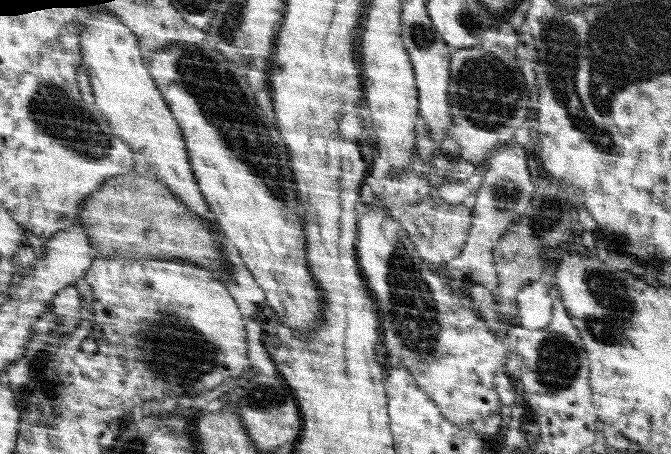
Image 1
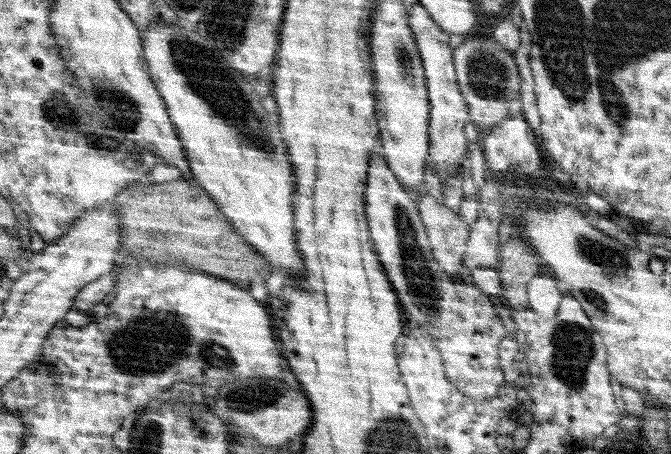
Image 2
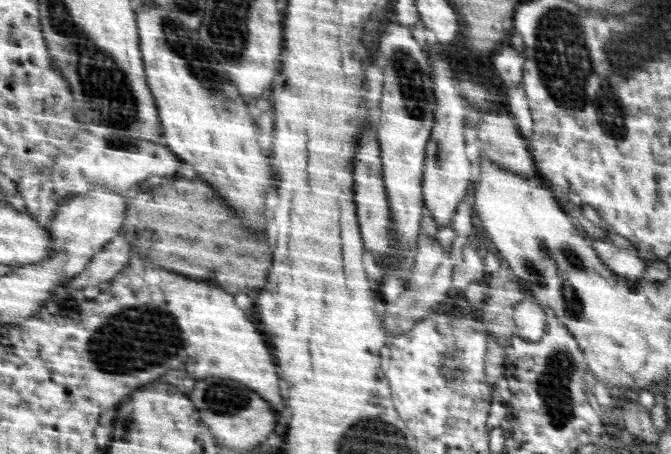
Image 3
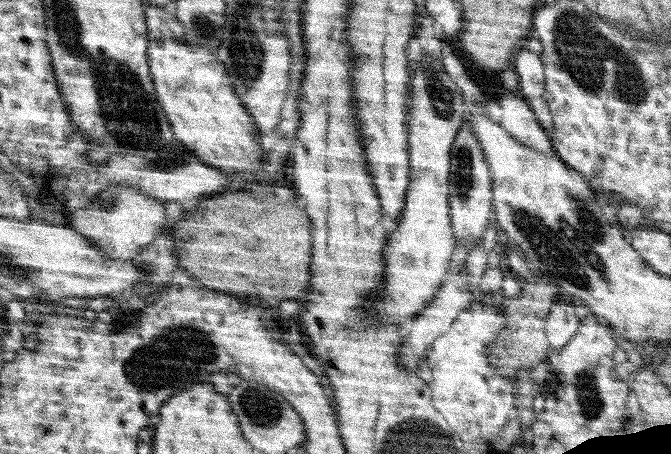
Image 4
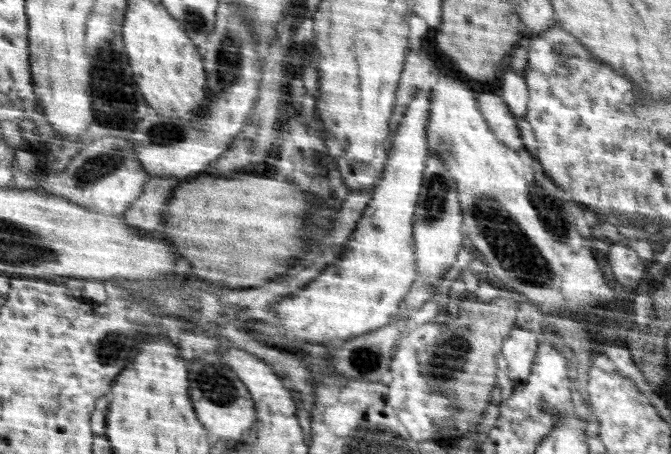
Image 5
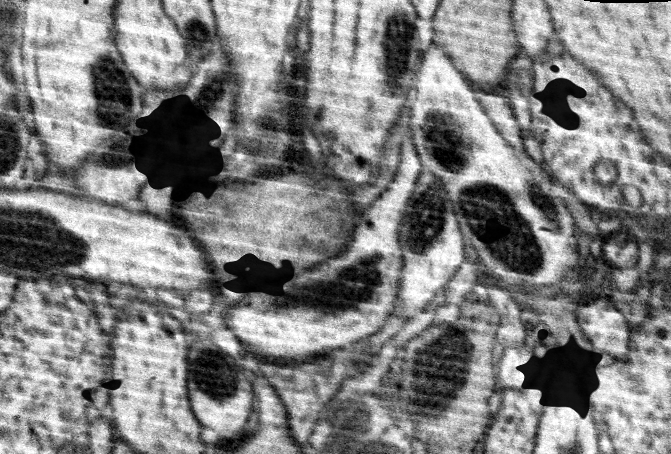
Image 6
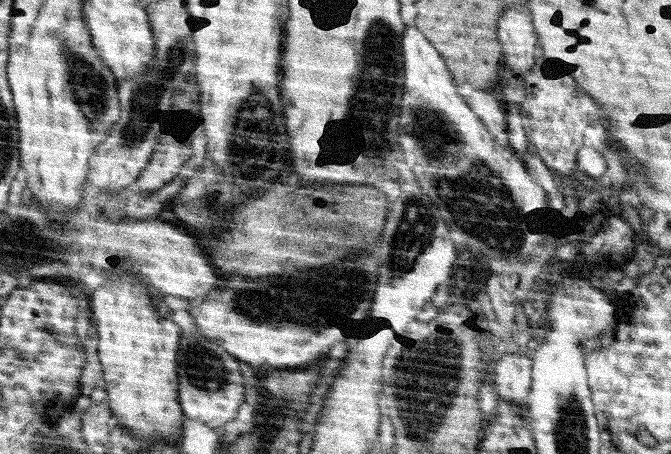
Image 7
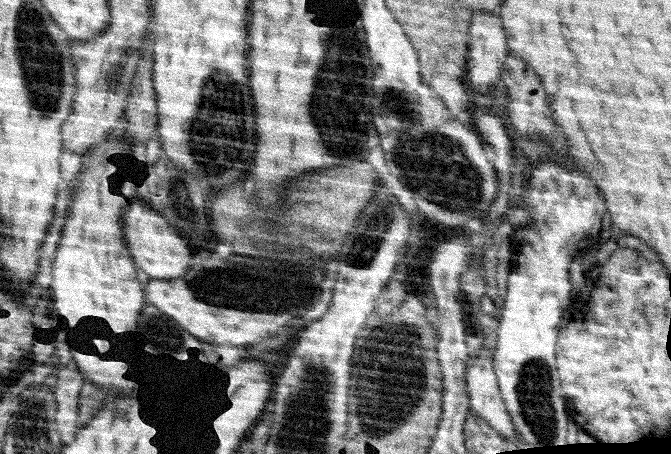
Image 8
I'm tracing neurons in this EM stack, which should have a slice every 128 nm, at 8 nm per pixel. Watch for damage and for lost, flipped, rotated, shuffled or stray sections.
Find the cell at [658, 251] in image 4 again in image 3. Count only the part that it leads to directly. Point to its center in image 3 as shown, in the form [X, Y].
[625, 264]

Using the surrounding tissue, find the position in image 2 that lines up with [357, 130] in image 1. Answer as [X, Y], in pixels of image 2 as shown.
[361, 121]

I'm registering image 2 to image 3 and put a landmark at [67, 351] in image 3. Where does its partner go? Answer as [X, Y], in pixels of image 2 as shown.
[82, 356]

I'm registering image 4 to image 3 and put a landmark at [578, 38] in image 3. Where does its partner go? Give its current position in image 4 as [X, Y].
[593, 27]

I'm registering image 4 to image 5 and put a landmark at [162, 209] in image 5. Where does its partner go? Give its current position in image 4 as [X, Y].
[190, 226]

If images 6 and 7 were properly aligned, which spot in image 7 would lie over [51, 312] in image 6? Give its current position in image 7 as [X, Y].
[44, 320]

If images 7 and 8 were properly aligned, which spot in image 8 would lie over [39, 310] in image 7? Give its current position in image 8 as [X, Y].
[6, 288]

